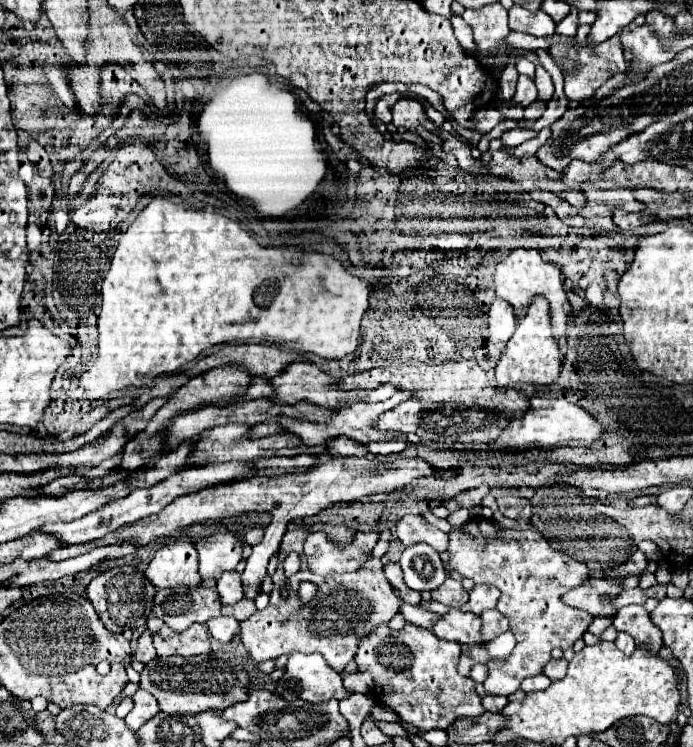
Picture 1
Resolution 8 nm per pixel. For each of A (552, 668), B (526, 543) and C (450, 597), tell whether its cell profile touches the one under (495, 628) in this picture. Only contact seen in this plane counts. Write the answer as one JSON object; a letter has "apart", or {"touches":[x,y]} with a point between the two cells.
{"A":"apart","B":{"touches":[504,616]},"C":"apart"}

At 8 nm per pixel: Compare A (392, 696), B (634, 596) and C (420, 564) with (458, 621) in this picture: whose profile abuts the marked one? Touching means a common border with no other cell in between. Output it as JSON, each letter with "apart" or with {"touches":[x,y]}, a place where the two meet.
{"A":{"touches":[444,638]},"B":"apart","C":"apart"}

